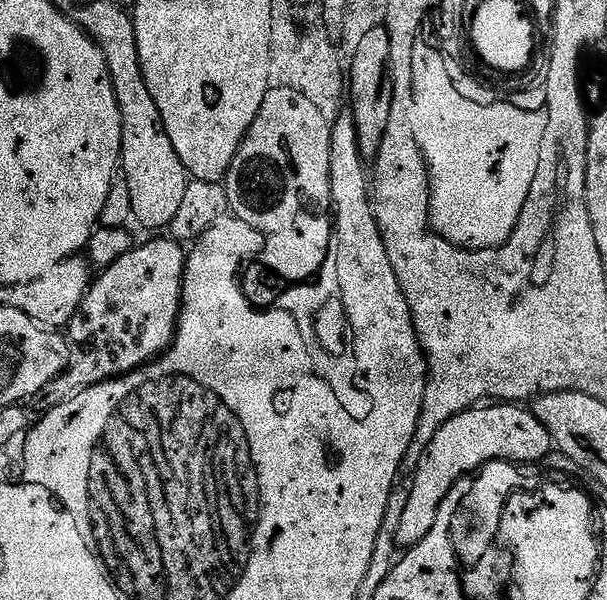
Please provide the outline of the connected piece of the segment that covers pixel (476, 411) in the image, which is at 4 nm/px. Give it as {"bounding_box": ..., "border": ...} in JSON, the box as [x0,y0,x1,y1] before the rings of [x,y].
{"bounding_box":[396,404,553,549],"border":[[[495,404],[492,408],[476,406],[466,412],[457,414],[451,420],[439,425],[437,434],[433,434],[433,442],[429,442],[426,454],[421,458],[417,470],[413,474],[415,481],[409,484],[409,502],[401,513],[401,524],[397,526],[396,545],[400,549],[411,548],[429,530],[433,530],[433,522],[437,522],[437,510],[441,510],[441,502],[452,494],[451,487],[462,476],[470,477],[483,464],[491,460],[512,461],[519,466],[546,461],[553,452],[551,435],[545,426],[526,407],[518,408],[515,404]]]}

